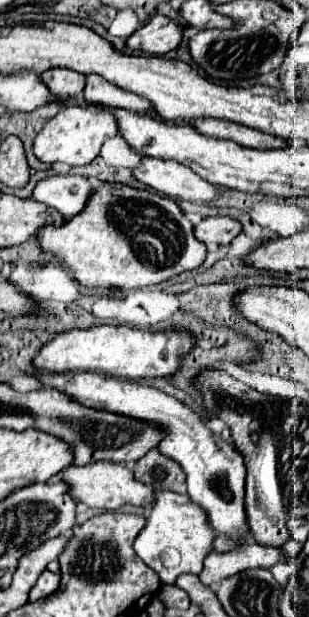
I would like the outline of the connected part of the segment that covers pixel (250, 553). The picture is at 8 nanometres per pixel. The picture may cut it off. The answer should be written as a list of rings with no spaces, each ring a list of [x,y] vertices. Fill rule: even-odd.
[[[248,543],[248,545],[244,545],[240,549],[232,549],[228,553],[210,553],[204,559],[204,569],[198,577],[204,585],[212,585],[216,581],[222,581],[222,577],[238,573],[240,569],[248,569],[248,567],[270,569],[284,559],[288,559],[288,555],[282,547]]]

